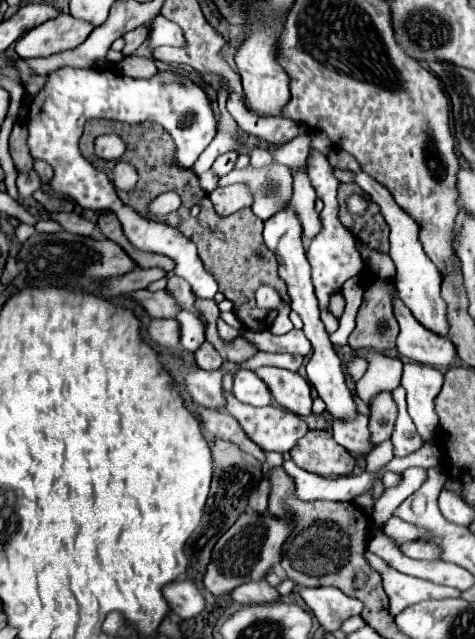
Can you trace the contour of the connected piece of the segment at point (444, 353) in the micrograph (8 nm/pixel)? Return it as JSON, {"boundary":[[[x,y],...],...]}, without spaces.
{"boundary":[[[394,290],[392,294],[392,310],[400,324],[396,348],[402,356],[440,370],[458,362],[454,344],[448,338],[434,336],[434,332],[426,332],[426,328],[422,328],[422,324],[414,320],[412,312],[402,304],[398,290]]]}

